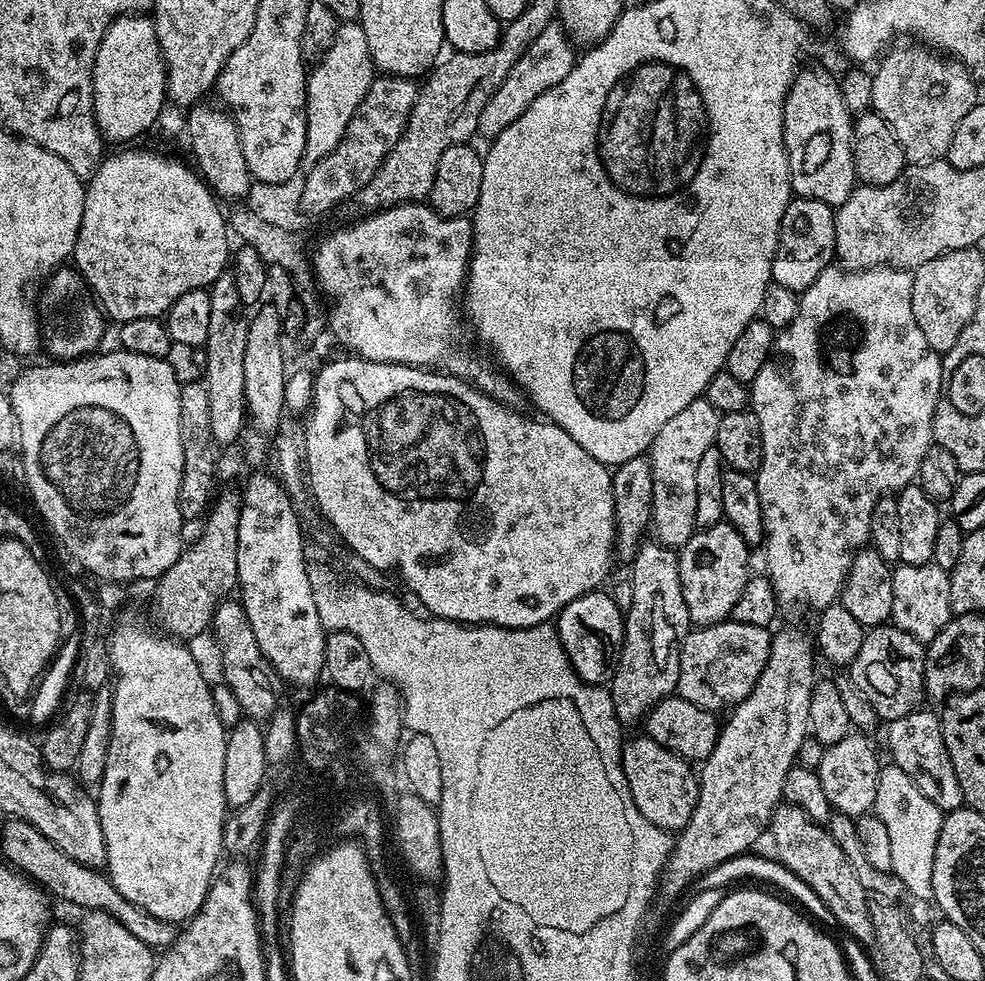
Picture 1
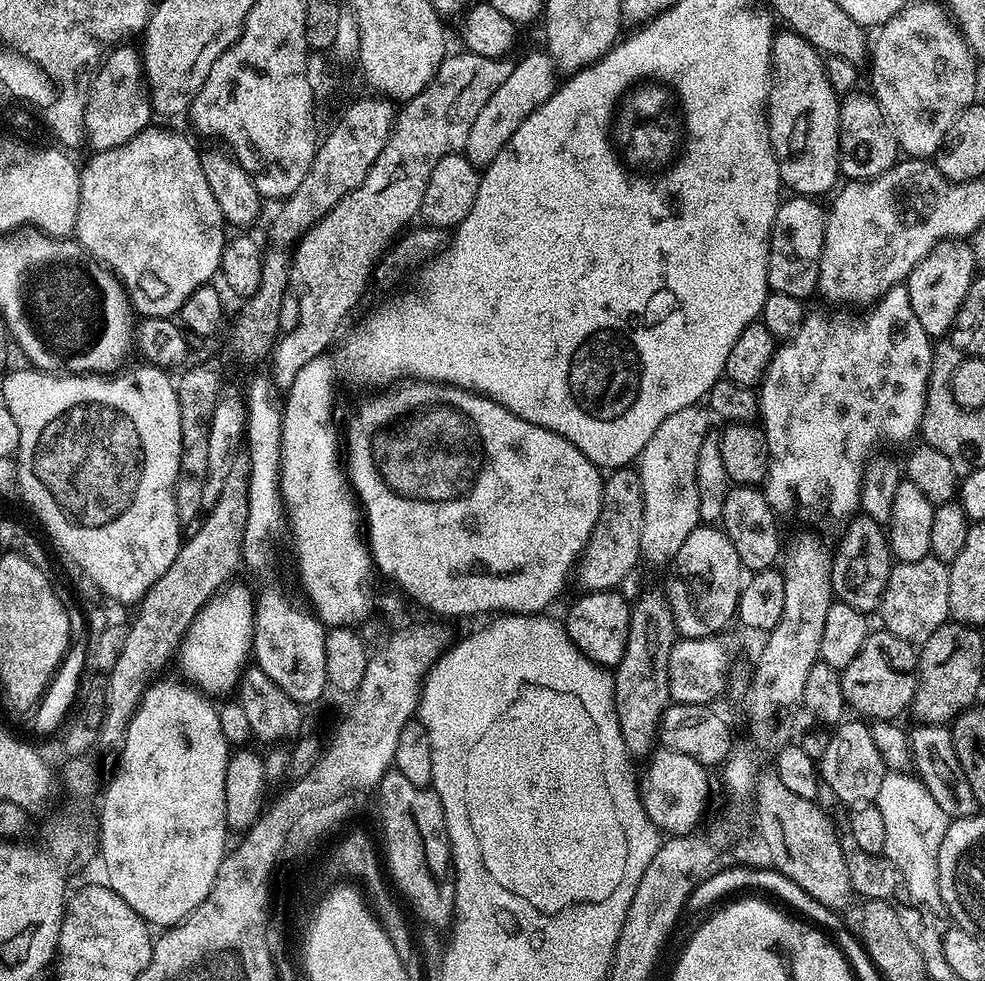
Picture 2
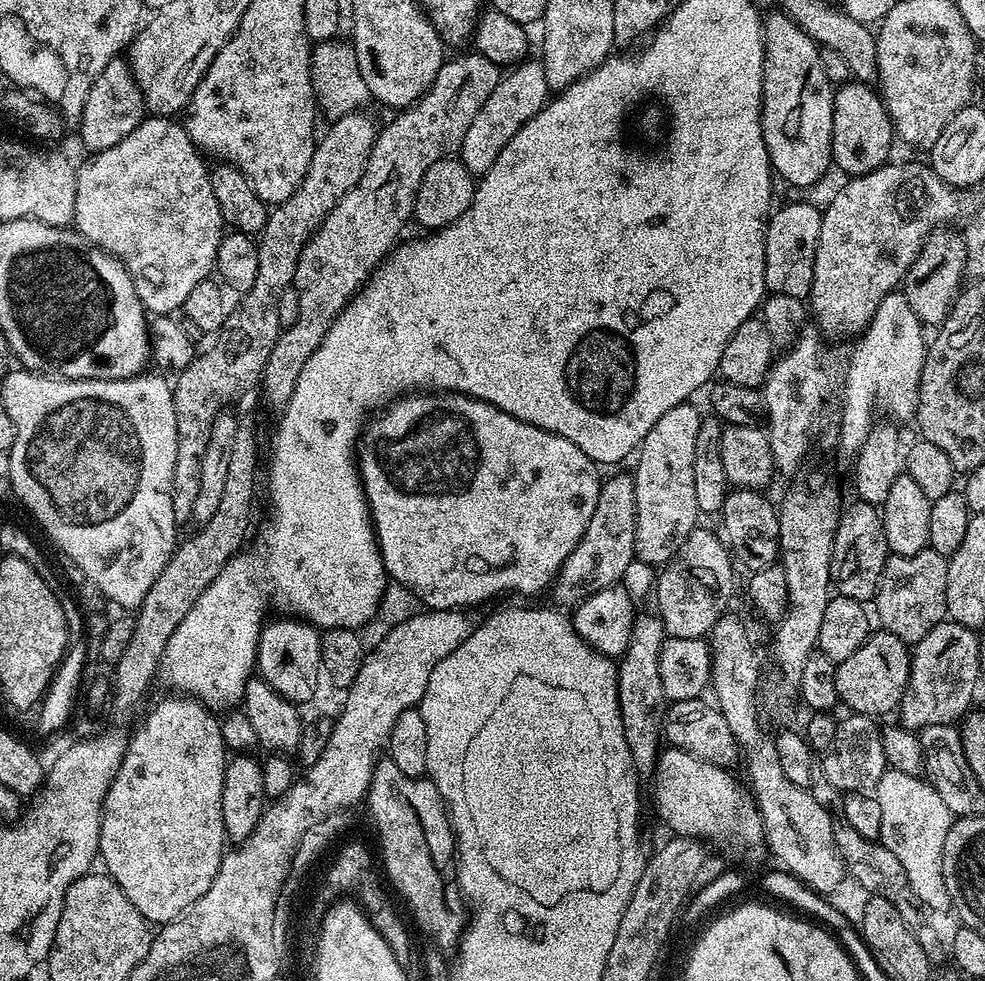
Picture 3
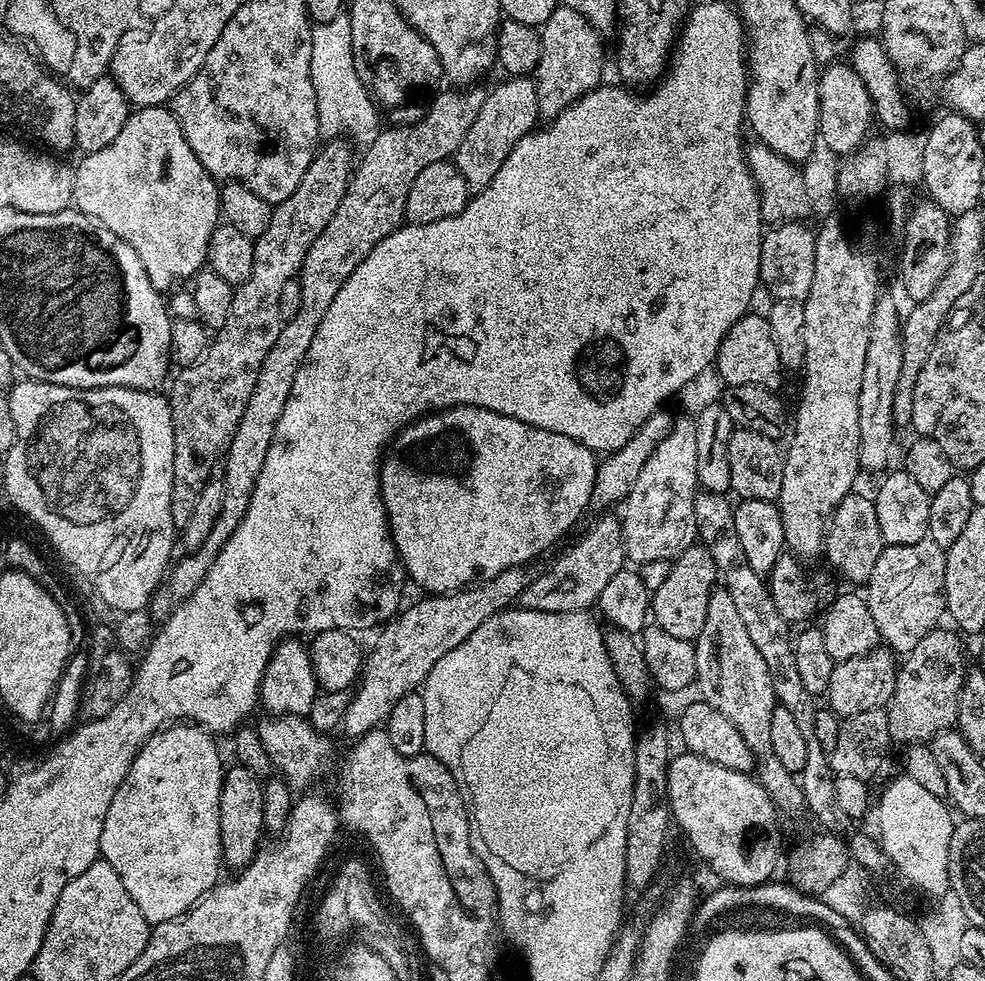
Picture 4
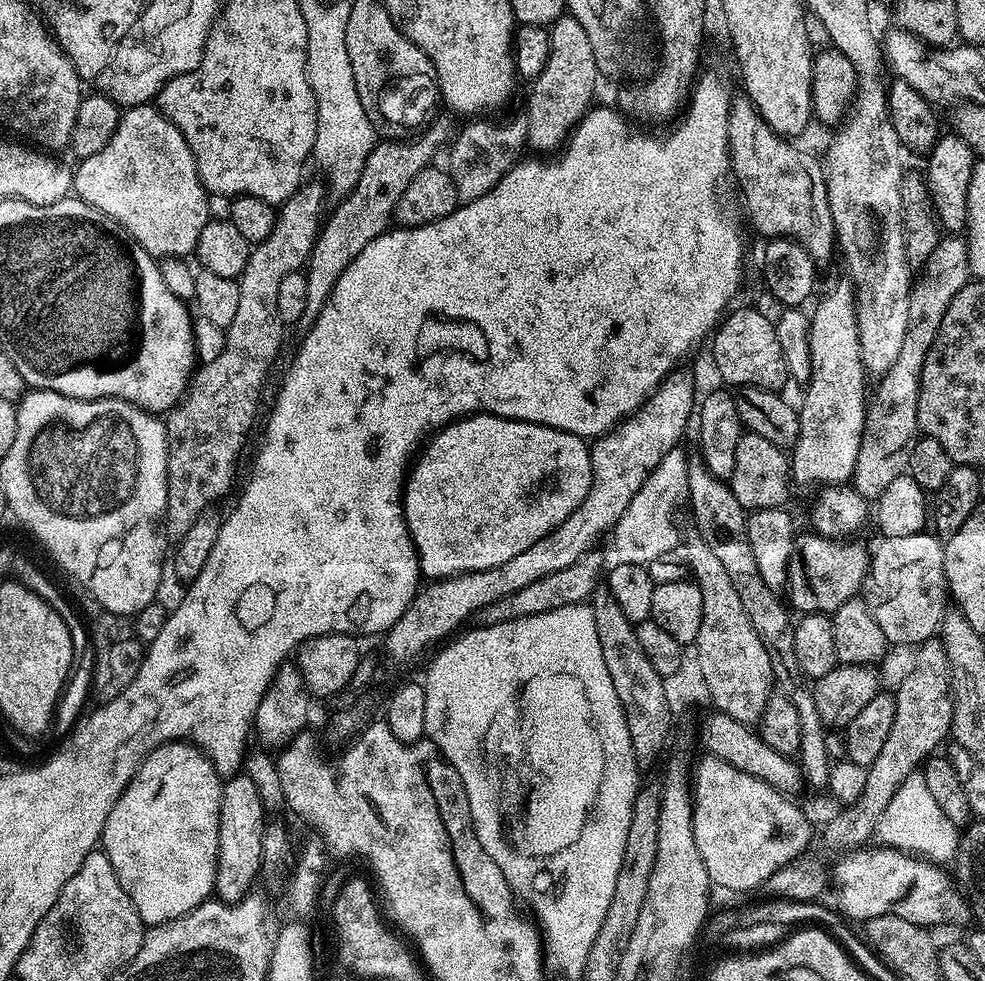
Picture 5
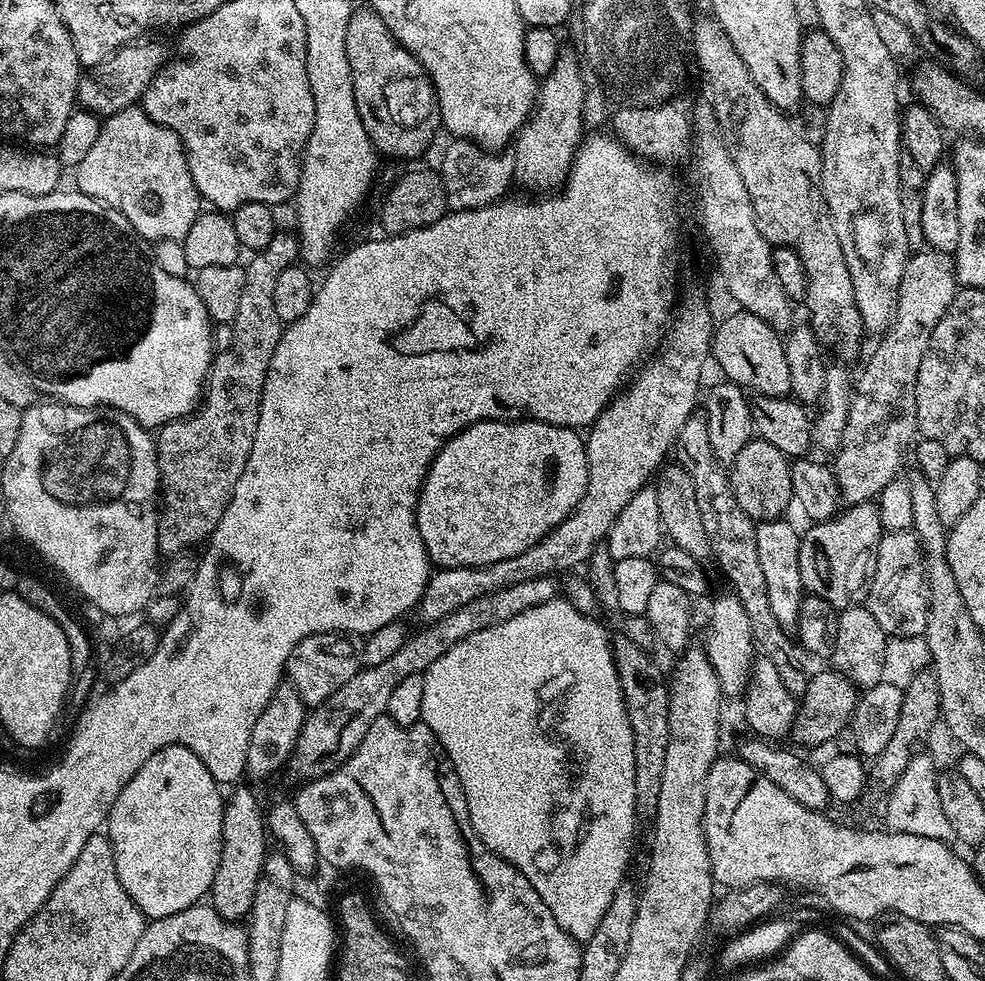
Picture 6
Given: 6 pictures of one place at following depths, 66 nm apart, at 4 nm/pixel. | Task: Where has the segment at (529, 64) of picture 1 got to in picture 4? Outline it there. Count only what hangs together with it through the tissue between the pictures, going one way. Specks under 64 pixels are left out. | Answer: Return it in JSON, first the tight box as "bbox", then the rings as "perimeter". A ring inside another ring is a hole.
{"bbox":[454,76,540,194],"perimeter":[[[526,76],[504,78],[493,92],[485,95],[482,110],[478,110],[478,118],[474,118],[470,130],[466,130],[466,138],[462,138],[462,146],[458,146],[454,157],[456,169],[466,178],[469,193],[475,194],[490,186],[502,162],[510,158],[510,150],[537,127],[540,119],[535,79]]]}

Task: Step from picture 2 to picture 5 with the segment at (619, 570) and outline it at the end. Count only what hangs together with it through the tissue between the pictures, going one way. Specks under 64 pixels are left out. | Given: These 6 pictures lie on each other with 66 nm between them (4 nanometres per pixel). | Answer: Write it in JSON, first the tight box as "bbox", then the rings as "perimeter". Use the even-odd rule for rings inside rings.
{"bbox":[474,550,606,627],"perimeter":[[[600,550],[582,554],[574,566],[566,566],[566,570],[558,570],[554,574],[546,574],[546,578],[538,578],[538,582],[518,590],[518,594],[508,594],[498,602],[492,602],[482,610],[478,610],[474,620],[479,627],[494,626],[498,622],[510,622],[518,618],[526,618],[534,614],[546,614],[550,610],[558,610],[562,606],[585,603],[595,588],[601,583],[606,572],[606,563]]]}

